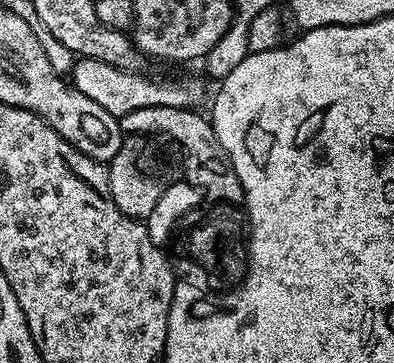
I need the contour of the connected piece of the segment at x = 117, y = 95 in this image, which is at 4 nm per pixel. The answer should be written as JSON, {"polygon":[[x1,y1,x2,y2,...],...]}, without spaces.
{"polygon":[[81,57,72,67,70,81,86,95,86,99,94,99,98,107,106,107,106,111,118,119,138,107,196,109,204,97,204,85,196,77,168,77,165,81,151,81,144,73,132,72,131,68,119,69,93,57]]}

